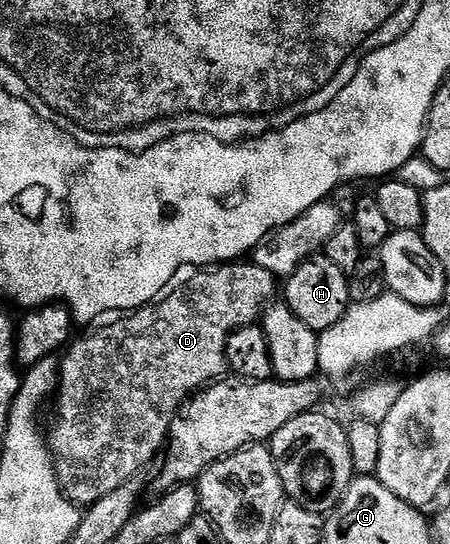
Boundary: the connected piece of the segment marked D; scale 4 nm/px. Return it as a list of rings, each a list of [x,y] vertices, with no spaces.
[[[251,262],[218,264],[205,267],[197,272],[200,273],[197,276],[190,277],[185,284],[177,283],[163,298],[147,304],[144,308],[137,308],[134,312],[129,312],[113,319],[116,320],[113,324],[108,324],[105,328],[100,328],[97,332],[92,332],[89,336],[82,337],[81,340],[79,338],[73,339],[63,353],[60,366],[60,384],[57,385],[54,393],[56,413],[52,416],[52,429],[47,429],[46,439],[48,451],[52,454],[52,462],[56,466],[56,477],[60,483],[60,489],[73,504],[77,506],[91,506],[98,503],[102,498],[106,498],[106,494],[110,494],[110,490],[118,490],[118,486],[122,486],[134,476],[141,475],[145,471],[143,468],[156,455],[158,455],[157,457],[161,455],[172,430],[172,419],[176,417],[176,413],[180,411],[185,401],[193,394],[201,391],[205,386],[219,381],[229,371],[228,355],[224,351],[228,345],[230,334],[234,334],[239,328],[253,327],[278,296],[277,276],[270,274],[270,270],[262,270],[262,266]]]

